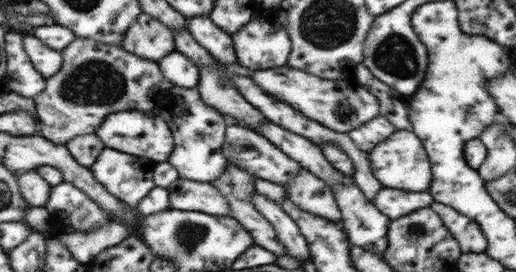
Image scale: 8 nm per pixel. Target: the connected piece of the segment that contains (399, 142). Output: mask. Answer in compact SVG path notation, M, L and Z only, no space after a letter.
M410 129L396 130L384 141L367 151L372 173L383 187L402 189L408 192L428 192L432 183L431 165L428 154L418 136Z

